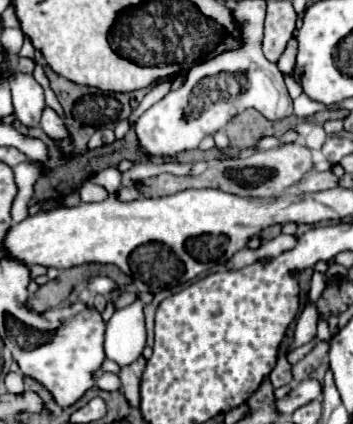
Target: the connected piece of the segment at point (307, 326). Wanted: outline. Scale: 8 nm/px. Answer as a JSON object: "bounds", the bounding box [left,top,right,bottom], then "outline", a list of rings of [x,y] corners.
{"bounds":[294,303,318,347],"outline":[[[310,303],[304,307],[302,315],[296,321],[296,333],[294,333],[294,347],[300,347],[316,337],[316,323],[318,323],[318,311],[316,305]]]}

